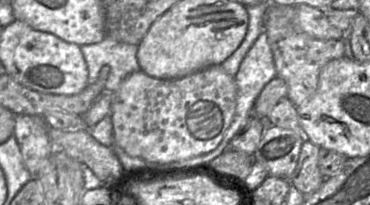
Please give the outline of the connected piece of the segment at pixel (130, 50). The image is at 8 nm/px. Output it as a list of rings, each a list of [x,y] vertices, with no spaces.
[[[106,36],[101,42],[82,45],[82,54],[88,66],[88,84],[94,84],[100,69],[109,65],[111,70],[104,90],[115,92],[131,73],[141,70],[137,61],[138,45],[119,42]]]

